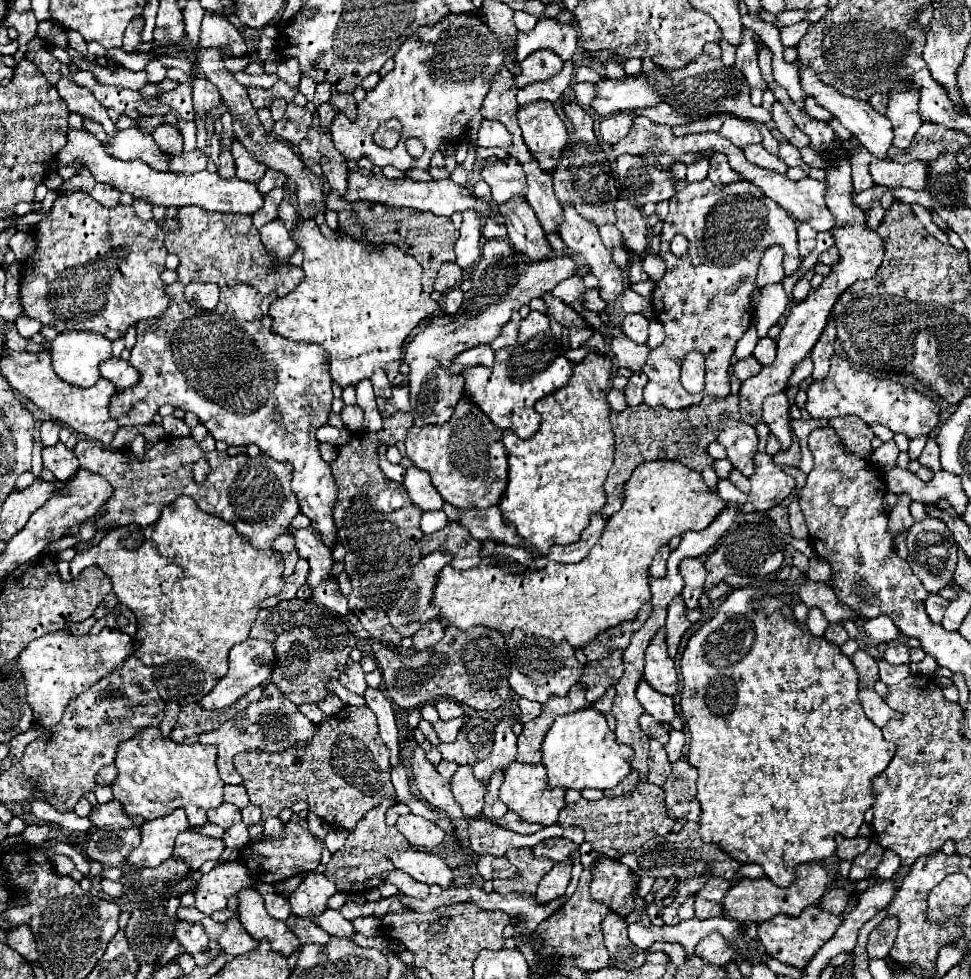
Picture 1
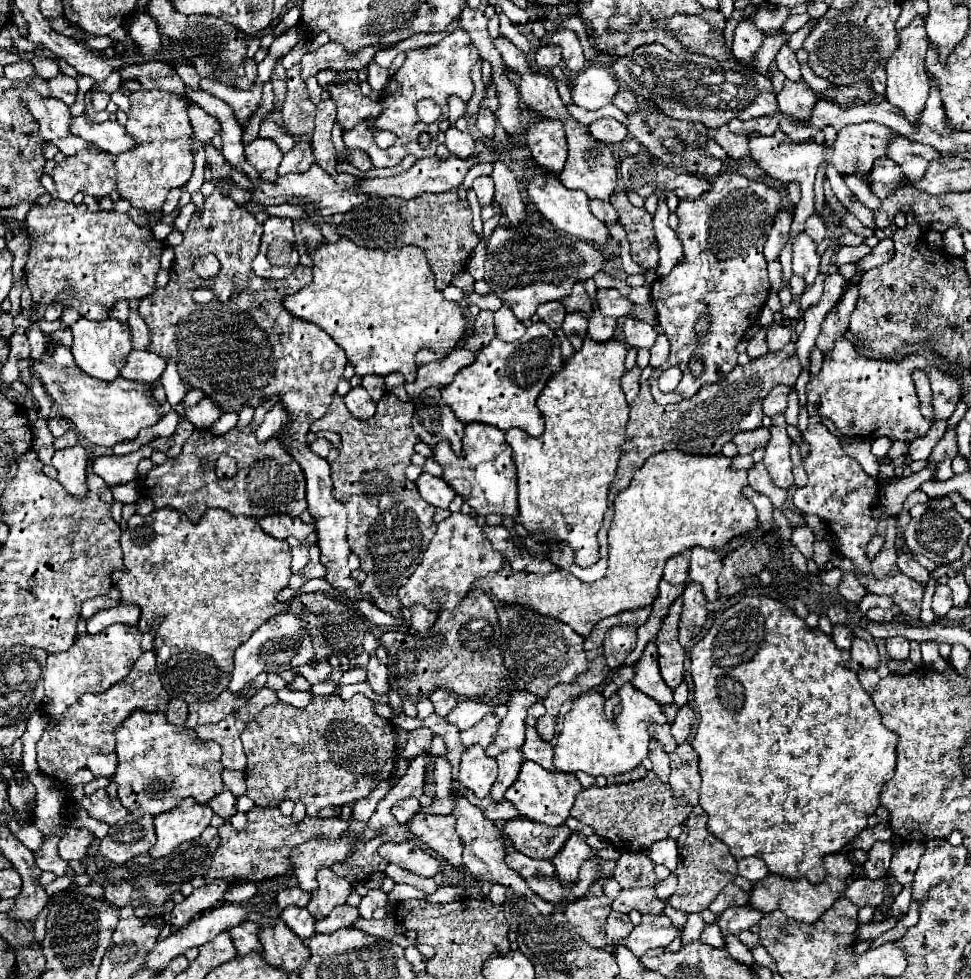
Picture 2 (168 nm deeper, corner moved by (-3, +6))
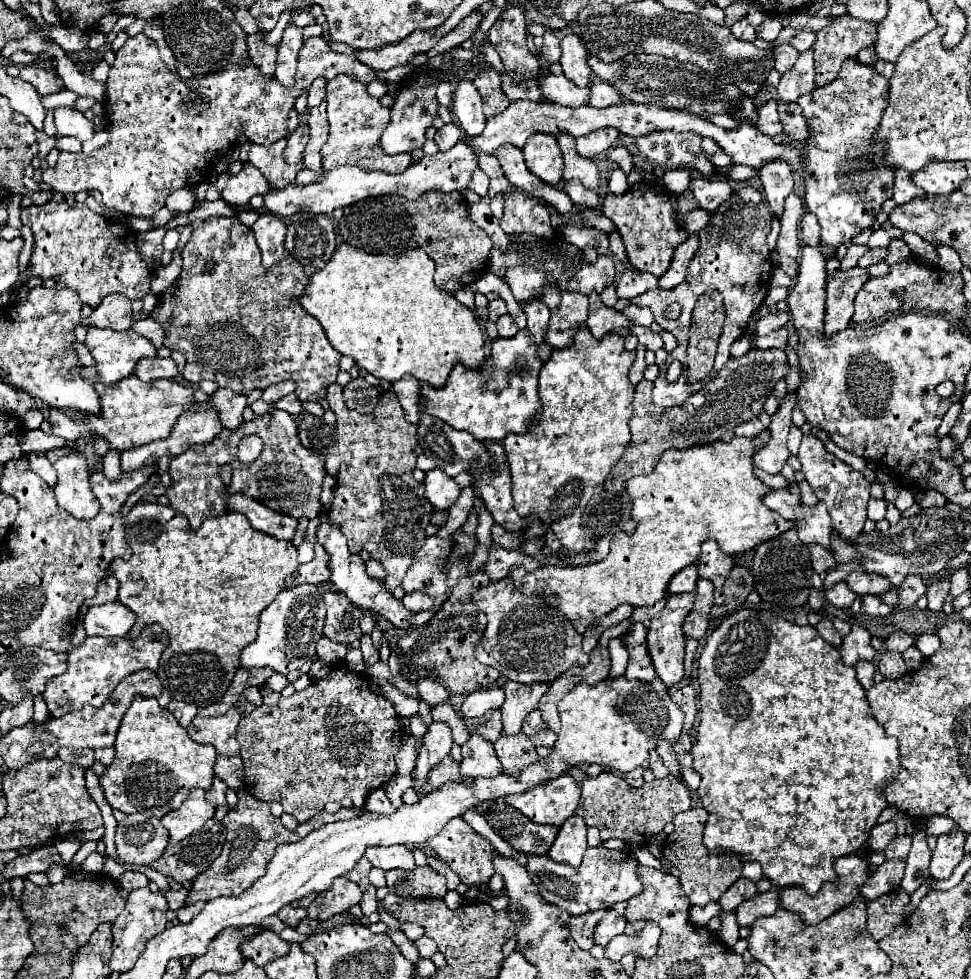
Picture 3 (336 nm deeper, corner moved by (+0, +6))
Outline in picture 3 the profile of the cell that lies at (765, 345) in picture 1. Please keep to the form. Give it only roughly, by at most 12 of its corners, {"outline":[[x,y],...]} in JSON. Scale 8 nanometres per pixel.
{"outline":[[783,326],[763,338],[755,338],[759,348],[785,348],[789,330]]}

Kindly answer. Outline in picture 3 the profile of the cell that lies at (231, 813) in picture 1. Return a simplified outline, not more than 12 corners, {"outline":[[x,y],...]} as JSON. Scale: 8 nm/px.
{"outline":[[215,778],[205,794],[209,804],[225,804],[225,782]]}

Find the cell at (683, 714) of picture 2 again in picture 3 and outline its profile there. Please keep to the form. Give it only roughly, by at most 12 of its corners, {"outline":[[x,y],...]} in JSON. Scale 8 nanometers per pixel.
{"outline":[[683,686],[673,702],[685,714],[683,732],[693,728],[697,714],[693,686]]}

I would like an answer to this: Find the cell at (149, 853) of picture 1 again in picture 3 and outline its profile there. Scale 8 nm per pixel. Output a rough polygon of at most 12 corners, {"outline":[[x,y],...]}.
{"outline":[[195,788],[161,818],[169,844],[197,832],[215,808]]}

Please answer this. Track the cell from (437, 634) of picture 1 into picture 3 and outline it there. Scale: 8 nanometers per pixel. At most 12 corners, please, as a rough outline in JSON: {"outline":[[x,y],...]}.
{"outline":[[413,592],[403,596],[405,608],[411,612],[431,610],[433,600]]}

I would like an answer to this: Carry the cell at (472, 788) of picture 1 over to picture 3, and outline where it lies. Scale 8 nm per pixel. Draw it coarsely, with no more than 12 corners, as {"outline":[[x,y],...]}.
{"outline":[[471,736],[461,746],[461,776],[495,778],[493,744]]}

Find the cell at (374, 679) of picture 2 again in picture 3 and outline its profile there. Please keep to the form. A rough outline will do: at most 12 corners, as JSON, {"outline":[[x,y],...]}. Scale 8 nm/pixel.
{"outline":[[363,634],[361,652],[365,666],[379,662],[379,650],[373,646],[371,638]]}

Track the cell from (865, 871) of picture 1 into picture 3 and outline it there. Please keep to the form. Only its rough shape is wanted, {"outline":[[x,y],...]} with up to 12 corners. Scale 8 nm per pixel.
{"outline":[[897,834],[883,852],[885,860],[905,858],[911,848],[909,834]]}

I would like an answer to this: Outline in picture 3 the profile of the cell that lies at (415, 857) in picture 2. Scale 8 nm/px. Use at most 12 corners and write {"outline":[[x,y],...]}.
{"outline":[[407,846],[367,848],[365,856],[381,870],[413,870]]}

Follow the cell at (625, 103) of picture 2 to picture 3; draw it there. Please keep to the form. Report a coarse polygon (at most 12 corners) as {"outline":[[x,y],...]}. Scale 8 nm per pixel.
{"outline":[[603,80],[593,82],[591,106],[607,108],[623,96]]}

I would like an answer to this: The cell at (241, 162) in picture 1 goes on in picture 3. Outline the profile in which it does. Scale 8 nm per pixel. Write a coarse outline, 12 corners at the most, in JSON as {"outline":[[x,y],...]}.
{"outline":[[285,138],[251,144],[249,162],[271,188],[289,186],[303,164],[287,166]]}

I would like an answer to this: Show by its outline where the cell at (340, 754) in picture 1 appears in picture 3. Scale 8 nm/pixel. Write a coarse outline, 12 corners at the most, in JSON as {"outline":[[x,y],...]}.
{"outline":[[365,674],[241,718],[245,788],[297,820],[397,772]]}

